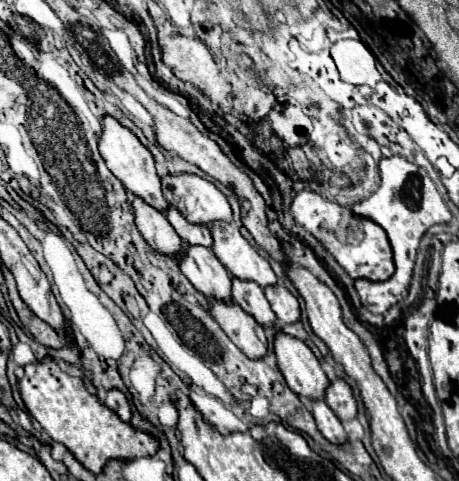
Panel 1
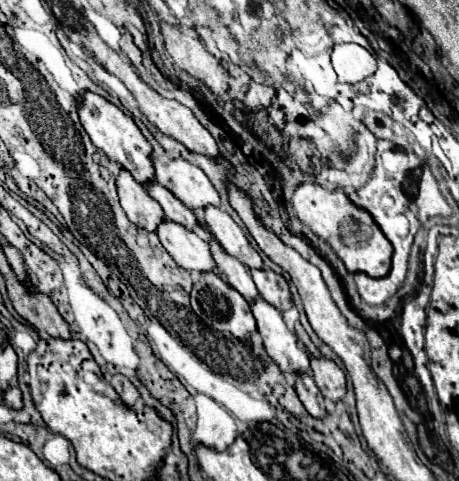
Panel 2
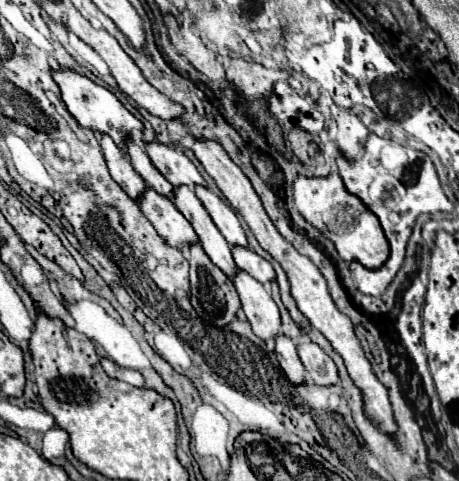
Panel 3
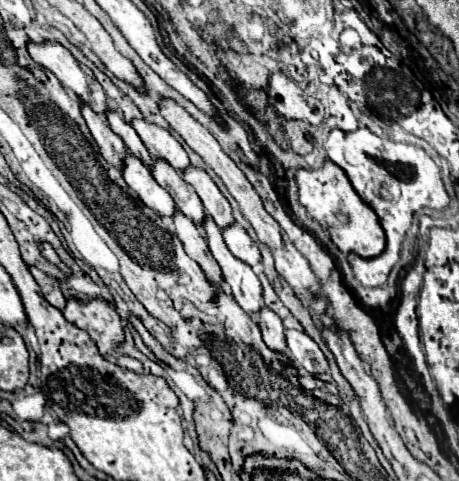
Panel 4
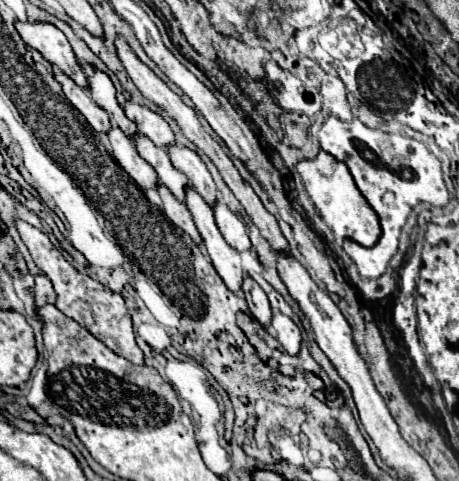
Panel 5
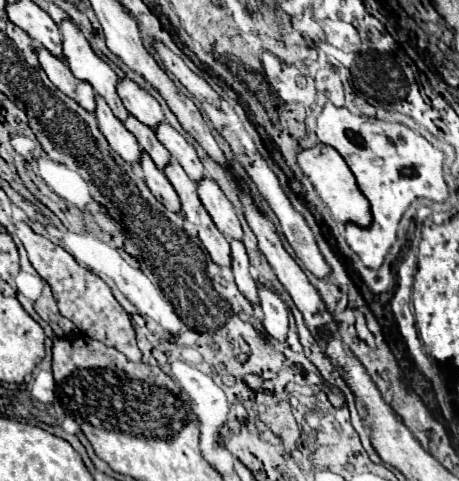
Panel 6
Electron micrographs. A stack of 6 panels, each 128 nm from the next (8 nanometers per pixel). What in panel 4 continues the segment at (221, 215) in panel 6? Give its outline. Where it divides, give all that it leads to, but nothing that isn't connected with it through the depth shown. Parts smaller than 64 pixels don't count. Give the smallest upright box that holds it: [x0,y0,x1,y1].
[224,224,262,266]

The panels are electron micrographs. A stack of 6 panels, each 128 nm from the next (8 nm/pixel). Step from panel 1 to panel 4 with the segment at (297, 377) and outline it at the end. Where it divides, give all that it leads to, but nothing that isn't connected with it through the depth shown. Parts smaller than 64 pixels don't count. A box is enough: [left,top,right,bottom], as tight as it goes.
[204,216,264,314]

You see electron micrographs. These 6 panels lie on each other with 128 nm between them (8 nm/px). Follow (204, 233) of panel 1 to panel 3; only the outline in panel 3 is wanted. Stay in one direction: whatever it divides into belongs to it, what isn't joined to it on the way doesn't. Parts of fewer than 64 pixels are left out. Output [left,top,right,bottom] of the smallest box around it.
[128,140,172,200]

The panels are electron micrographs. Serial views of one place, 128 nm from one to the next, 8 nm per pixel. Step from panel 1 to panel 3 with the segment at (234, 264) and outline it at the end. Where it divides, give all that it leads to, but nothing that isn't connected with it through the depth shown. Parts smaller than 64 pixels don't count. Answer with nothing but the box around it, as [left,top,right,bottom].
[196,186,248,246]

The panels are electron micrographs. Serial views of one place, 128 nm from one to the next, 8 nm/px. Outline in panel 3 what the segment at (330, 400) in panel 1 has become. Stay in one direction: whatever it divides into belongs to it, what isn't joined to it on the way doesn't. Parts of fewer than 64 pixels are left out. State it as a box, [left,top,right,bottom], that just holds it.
[298,342,340,386]

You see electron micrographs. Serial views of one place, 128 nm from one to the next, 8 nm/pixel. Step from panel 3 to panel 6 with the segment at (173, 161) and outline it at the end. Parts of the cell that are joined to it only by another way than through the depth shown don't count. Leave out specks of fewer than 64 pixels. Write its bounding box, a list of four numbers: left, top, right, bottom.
[118,78,164,130]

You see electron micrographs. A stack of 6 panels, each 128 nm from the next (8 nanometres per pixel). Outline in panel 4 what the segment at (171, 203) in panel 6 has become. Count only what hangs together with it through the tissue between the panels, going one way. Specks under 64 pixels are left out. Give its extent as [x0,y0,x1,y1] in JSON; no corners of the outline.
[174,212,224,290]

